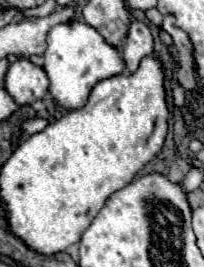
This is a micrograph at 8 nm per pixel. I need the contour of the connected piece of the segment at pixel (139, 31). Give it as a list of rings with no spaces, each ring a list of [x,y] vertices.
[[[133,20],[127,32],[127,44],[123,48],[123,58],[129,72],[135,72],[141,58],[153,52],[153,32],[149,24],[141,20]]]

